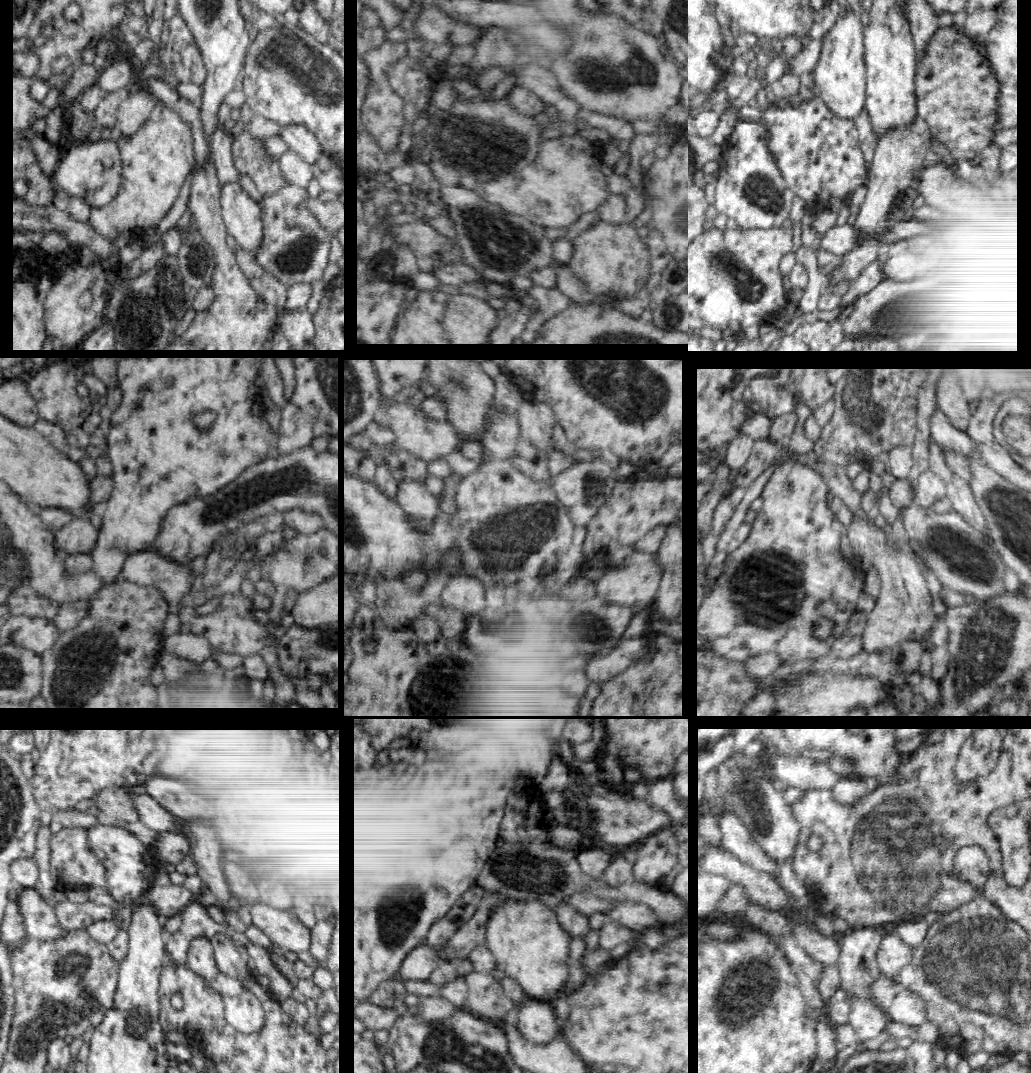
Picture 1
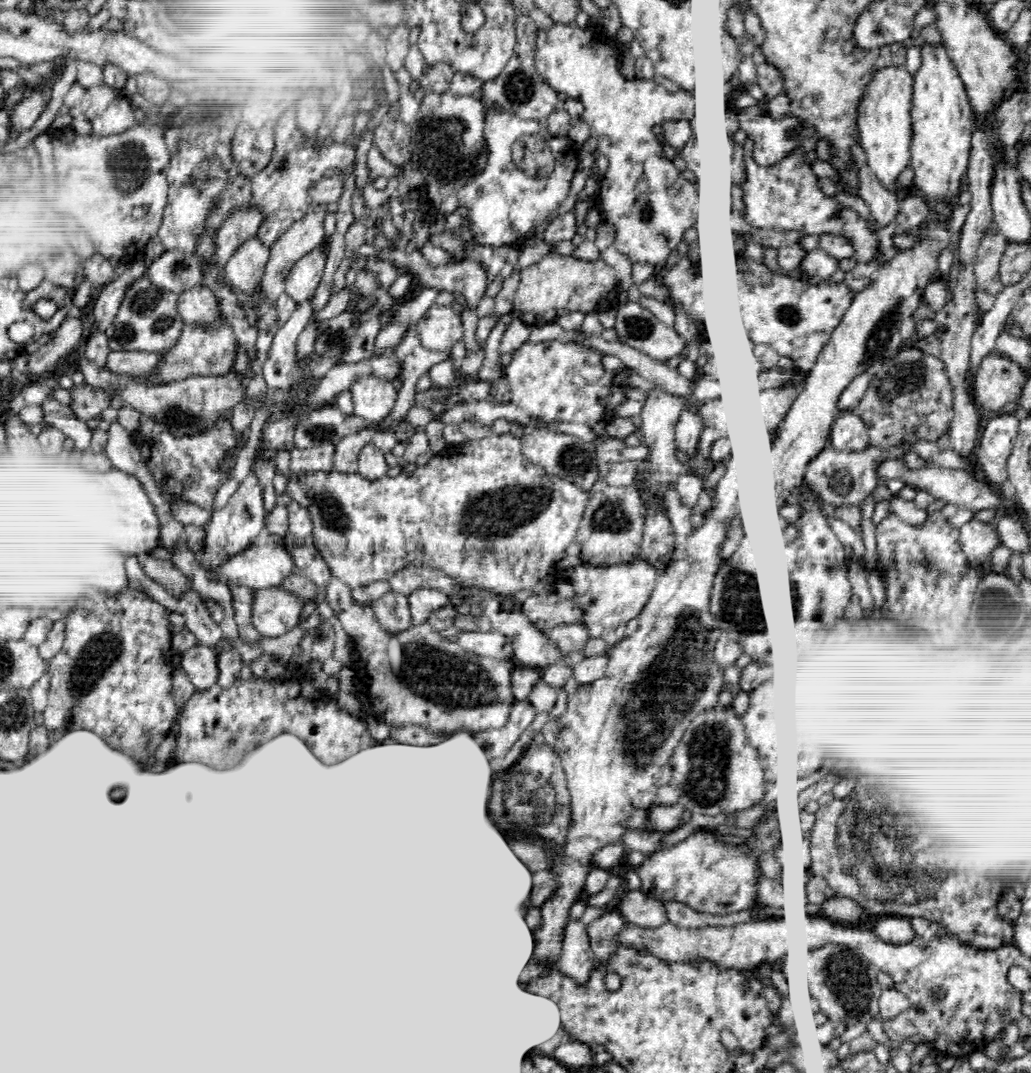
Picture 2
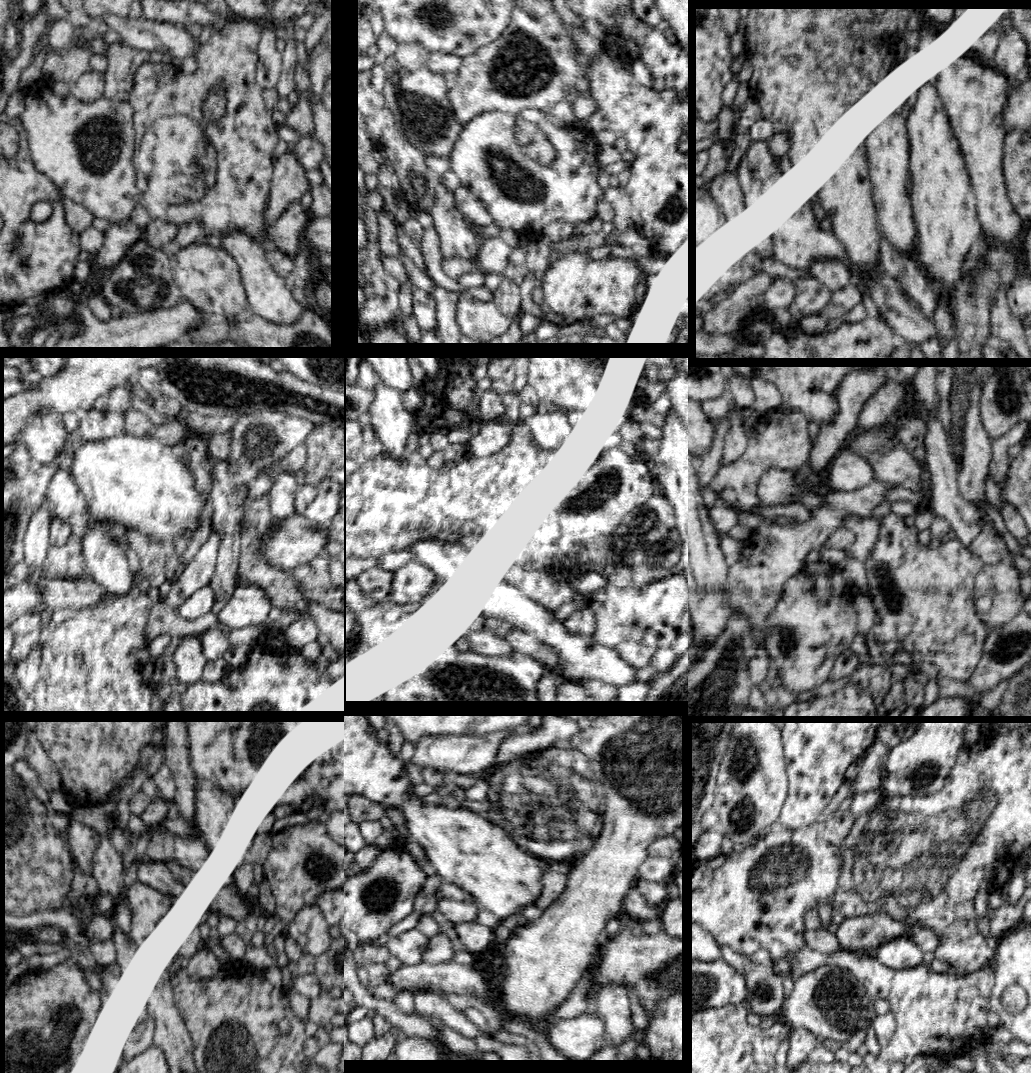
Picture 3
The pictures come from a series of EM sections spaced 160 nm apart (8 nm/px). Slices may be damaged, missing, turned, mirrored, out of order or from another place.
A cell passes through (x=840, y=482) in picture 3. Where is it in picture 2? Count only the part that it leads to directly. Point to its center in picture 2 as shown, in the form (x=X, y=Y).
(x=848, y=434)

